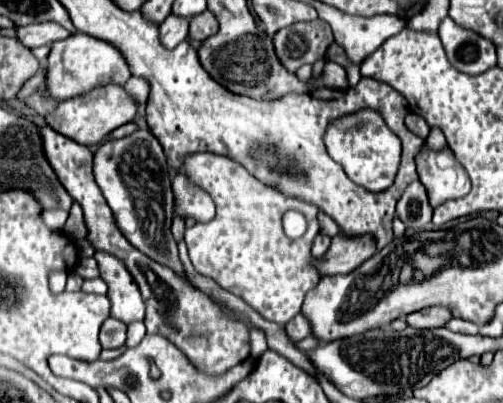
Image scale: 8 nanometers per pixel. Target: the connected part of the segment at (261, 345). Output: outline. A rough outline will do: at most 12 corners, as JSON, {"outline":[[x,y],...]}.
{"outline":[[250,329],[250,353],[258,359],[266,349],[264,331]]}

